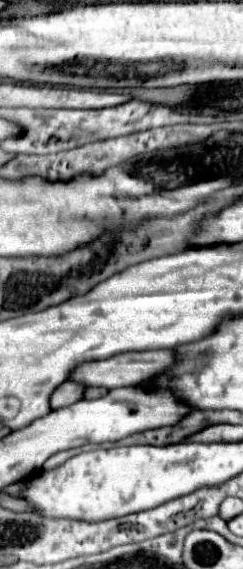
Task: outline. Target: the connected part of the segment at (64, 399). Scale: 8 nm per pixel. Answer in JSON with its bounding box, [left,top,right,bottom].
[49,382,83,410]

